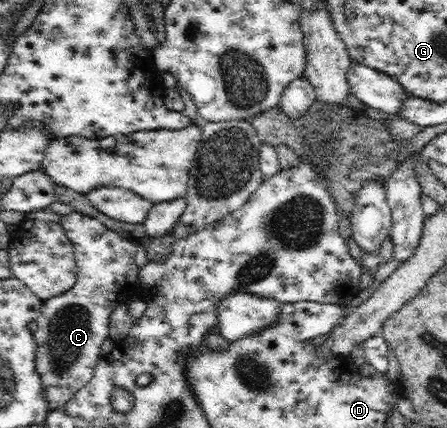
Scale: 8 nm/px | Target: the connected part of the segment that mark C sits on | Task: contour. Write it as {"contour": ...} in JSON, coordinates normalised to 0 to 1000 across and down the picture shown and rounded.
{"contour":[[[163,493],[139,505],[134,523],[166,582],[172,638],[166,668],[107,701],[96,703],[89,738],[81,745],[81,867],[94,883],[96,907],[107,928],[112,960],[143,953],[186,902],[192,902],[210,879],[210,869],[226,832],[228,801],[244,790],[246,741],[264,710],[280,708],[289,694],[311,675],[306,659],[313,626],[302,614],[306,570],[277,561],[273,549],[242,535],[217,509],[192,505]]]}

